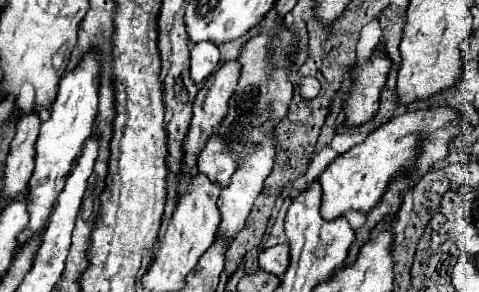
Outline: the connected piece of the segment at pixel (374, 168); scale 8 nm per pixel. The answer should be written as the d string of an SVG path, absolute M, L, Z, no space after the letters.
M450 108L436 110L414 110L392 118L378 130L370 132L364 142L356 144L342 156L338 156L320 176L318 184L322 188L320 214L324 220L336 220L350 210L368 212L372 210L390 180L402 170L412 172L412 176L424 176L430 166L440 162L448 154L448 142L460 132L460 114Z

